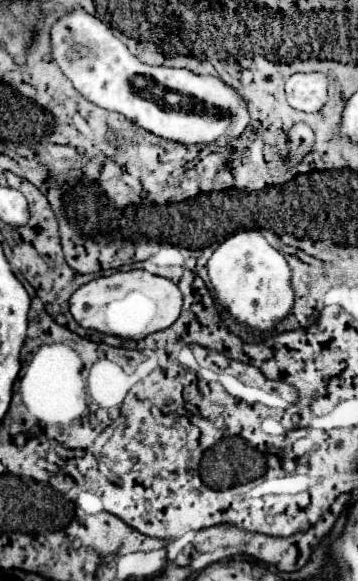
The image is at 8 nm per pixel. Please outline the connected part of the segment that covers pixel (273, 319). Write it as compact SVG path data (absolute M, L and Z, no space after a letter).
M241 231L229 237L207 263L209 279L217 301L231 317L253 333L265 333L283 321L293 305L295 291L291 287L291 267L283 253L273 249L261 231Z

